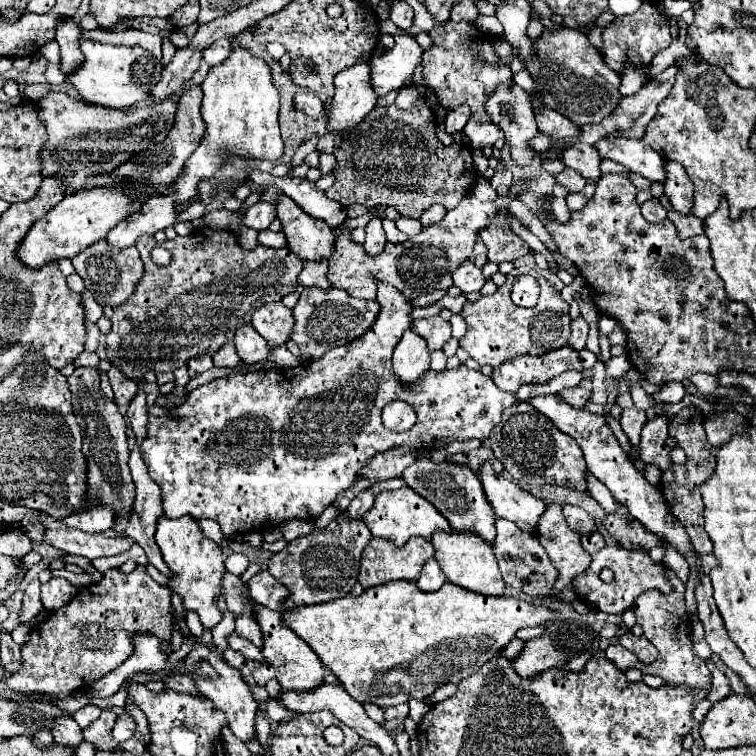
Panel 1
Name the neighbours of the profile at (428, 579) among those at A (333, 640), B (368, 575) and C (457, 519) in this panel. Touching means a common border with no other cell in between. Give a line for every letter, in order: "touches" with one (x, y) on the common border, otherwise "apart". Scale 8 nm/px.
A: touches (428, 591)
B: touches (423, 566)
C: apart

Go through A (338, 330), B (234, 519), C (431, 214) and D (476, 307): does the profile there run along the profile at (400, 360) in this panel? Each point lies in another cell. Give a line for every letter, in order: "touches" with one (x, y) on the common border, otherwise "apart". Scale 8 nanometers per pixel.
A: apart
B: touches (393, 368)
C: apart
D: apart

